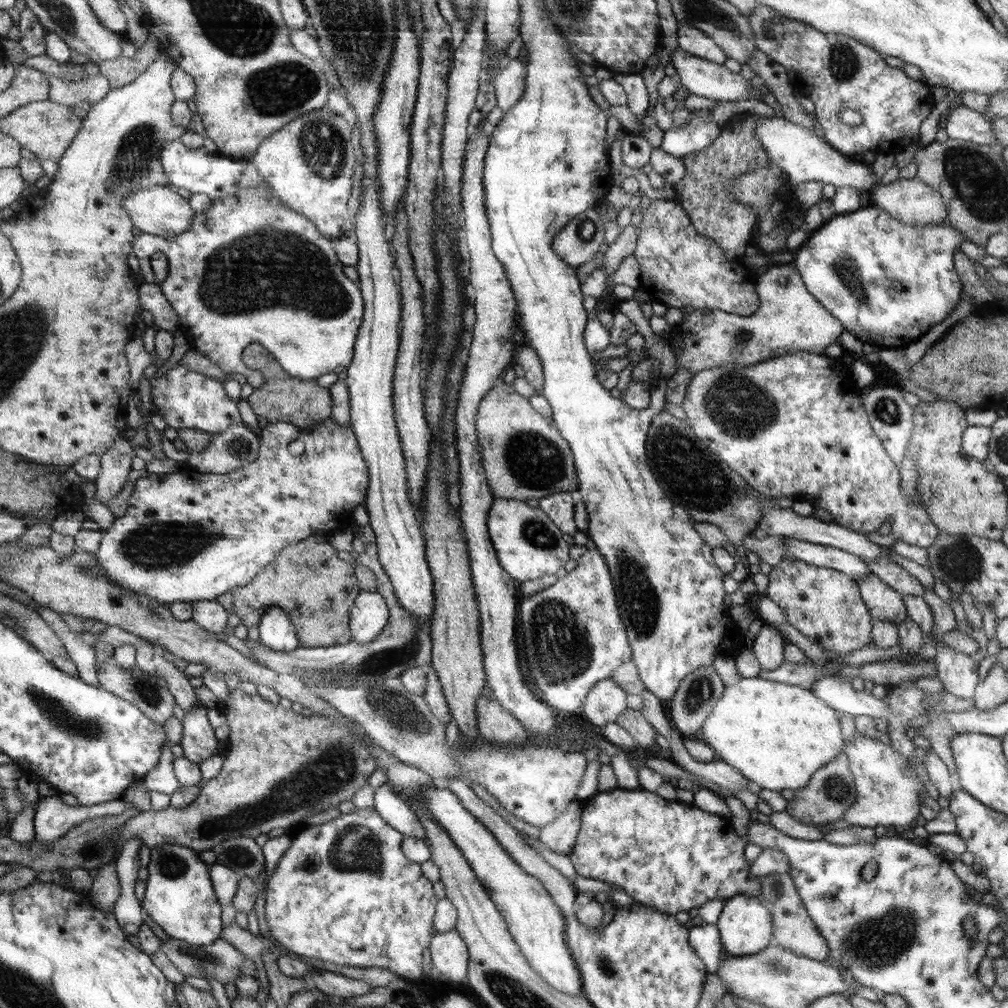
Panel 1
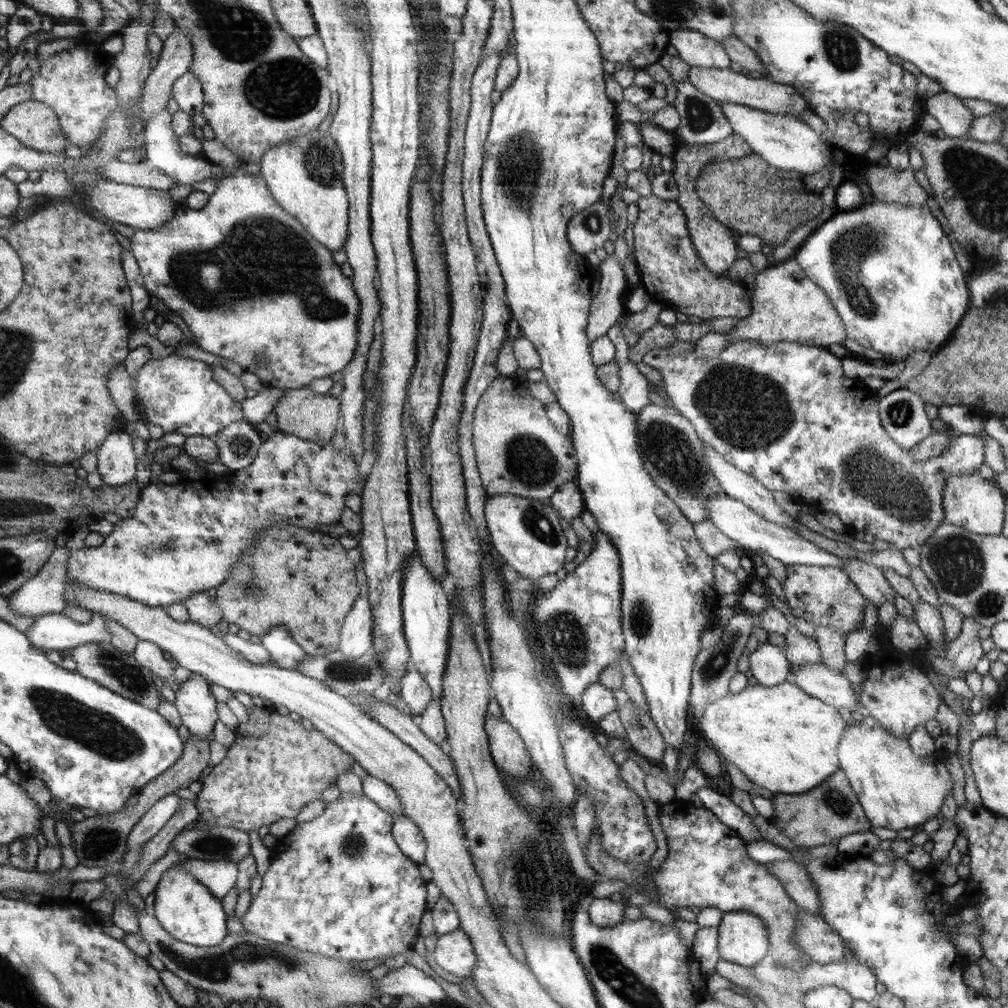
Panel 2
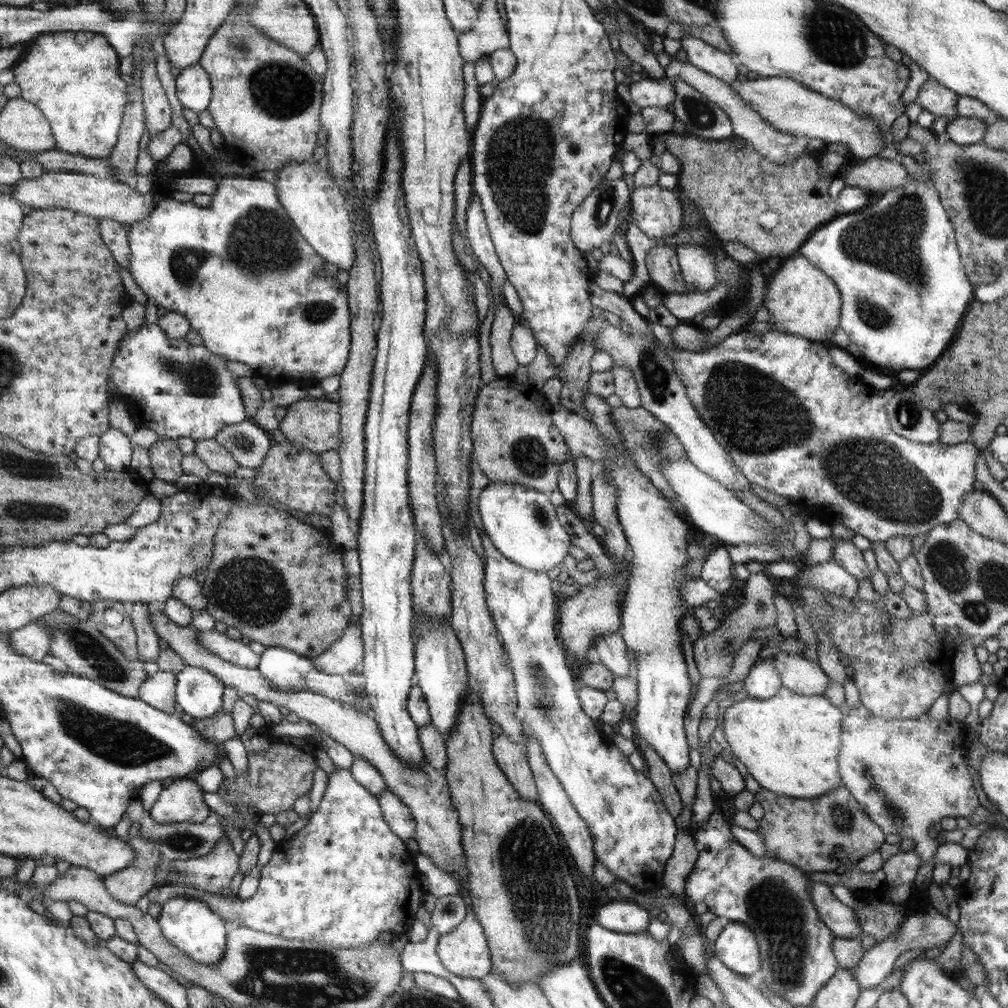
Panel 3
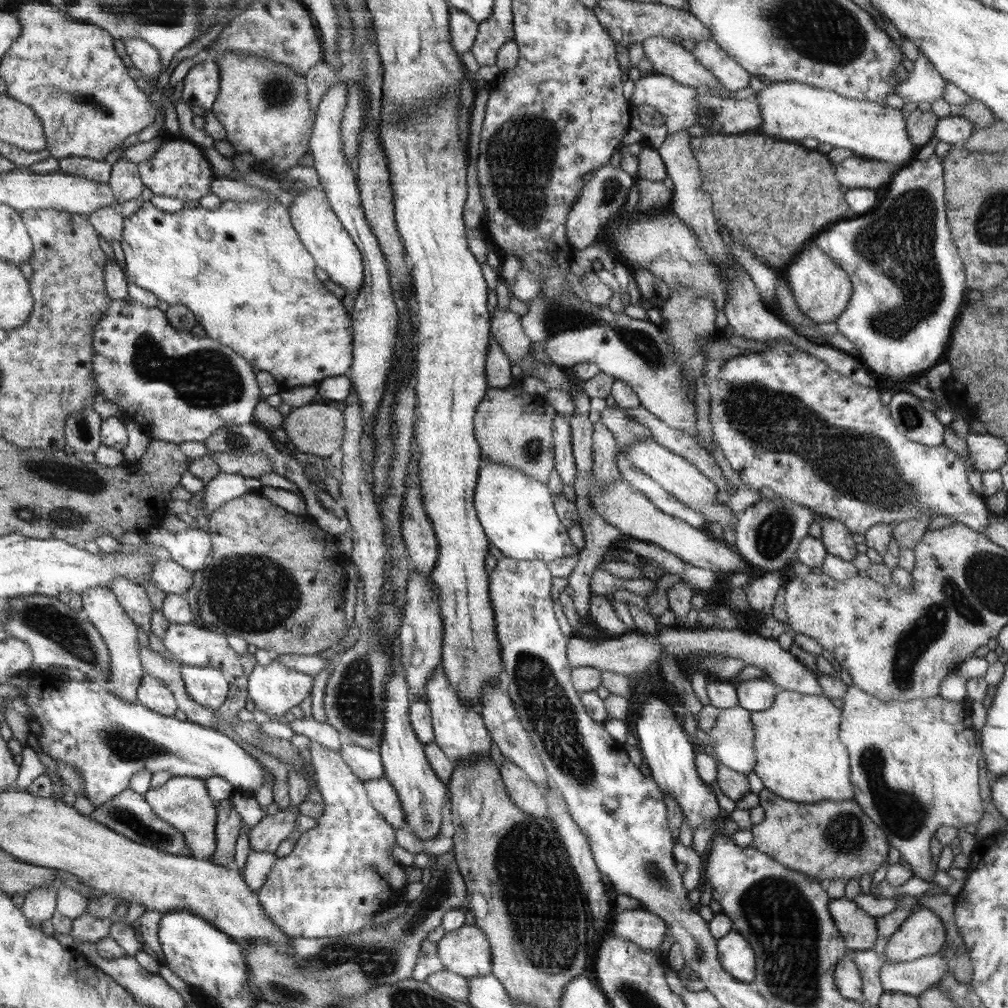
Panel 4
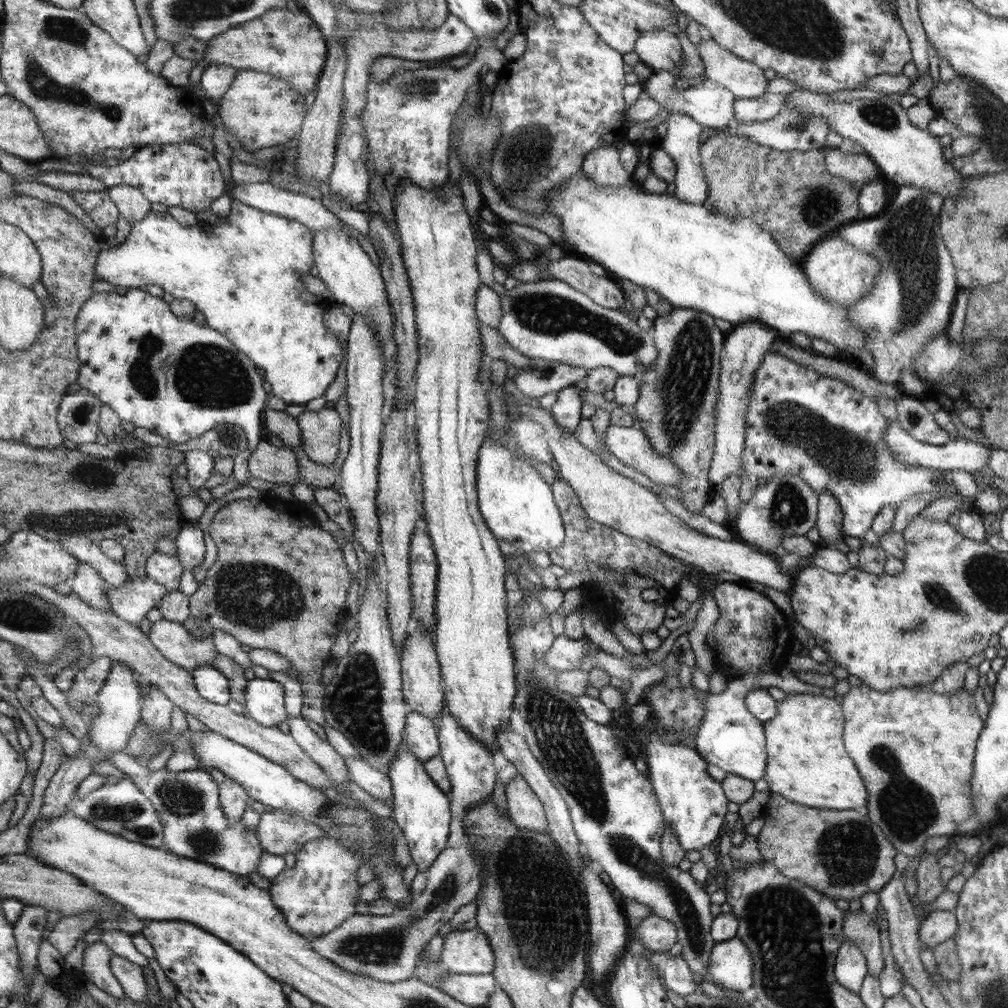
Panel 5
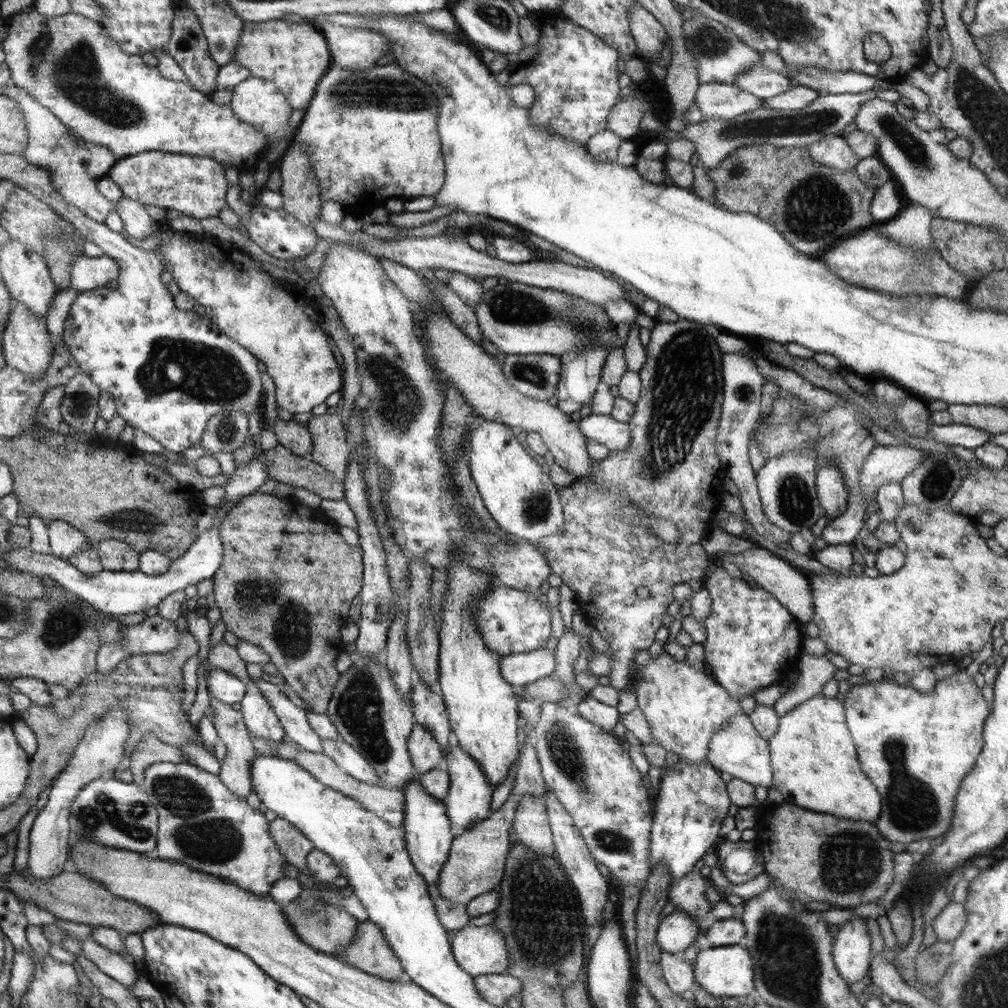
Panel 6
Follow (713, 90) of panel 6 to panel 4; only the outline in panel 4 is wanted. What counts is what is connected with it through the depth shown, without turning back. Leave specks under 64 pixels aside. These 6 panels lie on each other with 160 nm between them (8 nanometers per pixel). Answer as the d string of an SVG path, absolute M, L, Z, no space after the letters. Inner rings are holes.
M644 73L635 82L631 101L634 106L647 104L660 111L666 117L668 136L688 129L697 121L697 90L691 86L680 84L673 78L658 74Z

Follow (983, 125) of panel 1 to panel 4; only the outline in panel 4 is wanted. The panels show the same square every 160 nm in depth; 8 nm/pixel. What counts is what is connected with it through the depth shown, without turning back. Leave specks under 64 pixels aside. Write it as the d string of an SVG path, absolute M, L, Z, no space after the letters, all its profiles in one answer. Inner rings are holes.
M921 52L913 63L914 71L895 88L895 93L917 105L919 102L932 104L936 98L943 96L945 80Z

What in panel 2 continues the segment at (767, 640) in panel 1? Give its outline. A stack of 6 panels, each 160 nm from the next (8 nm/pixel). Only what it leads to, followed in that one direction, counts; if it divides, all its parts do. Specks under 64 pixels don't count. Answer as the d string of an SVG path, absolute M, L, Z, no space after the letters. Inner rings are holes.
M770 641L749 654L750 672L764 686L776 686L786 682L791 671L791 662L782 648L772 645Z

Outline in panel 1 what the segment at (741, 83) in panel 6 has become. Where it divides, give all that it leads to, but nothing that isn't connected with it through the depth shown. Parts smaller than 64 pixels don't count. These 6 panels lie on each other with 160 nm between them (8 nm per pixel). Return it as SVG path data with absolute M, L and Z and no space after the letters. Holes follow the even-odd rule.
M688 23L677 24L678 46L688 54L697 55L700 58L709 59L710 62L726 62L725 51L714 42L713 38L703 30Z

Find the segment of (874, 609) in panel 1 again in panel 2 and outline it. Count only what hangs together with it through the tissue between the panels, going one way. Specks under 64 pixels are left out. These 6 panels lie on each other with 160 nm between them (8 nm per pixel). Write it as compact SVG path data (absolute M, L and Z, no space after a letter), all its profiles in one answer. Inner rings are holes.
M846 558L844 571L870 604L879 608L884 602L891 602L895 597L895 590L885 574L873 564L864 562L861 558Z

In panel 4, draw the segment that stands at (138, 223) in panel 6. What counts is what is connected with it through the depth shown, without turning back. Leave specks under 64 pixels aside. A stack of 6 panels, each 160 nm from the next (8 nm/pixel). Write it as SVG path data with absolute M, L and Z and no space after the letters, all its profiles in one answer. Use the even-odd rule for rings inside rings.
M122 156L114 162L108 184L122 203L138 198L145 185L140 178L138 165Z

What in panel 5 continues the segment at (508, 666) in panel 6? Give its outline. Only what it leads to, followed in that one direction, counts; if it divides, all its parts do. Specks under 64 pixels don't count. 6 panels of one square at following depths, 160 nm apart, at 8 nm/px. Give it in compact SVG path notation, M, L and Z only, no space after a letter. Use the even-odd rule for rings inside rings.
M562 634L553 642L550 650L547 650L541 664L559 671L578 669L583 663L587 650L589 646L584 639L576 640Z

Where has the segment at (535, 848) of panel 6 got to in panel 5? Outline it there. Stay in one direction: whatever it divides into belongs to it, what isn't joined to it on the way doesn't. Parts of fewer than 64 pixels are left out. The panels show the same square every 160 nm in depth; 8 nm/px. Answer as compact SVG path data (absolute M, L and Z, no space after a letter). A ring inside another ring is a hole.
M519 774L505 786L507 816L524 830L536 835L548 835L548 822L543 802Z

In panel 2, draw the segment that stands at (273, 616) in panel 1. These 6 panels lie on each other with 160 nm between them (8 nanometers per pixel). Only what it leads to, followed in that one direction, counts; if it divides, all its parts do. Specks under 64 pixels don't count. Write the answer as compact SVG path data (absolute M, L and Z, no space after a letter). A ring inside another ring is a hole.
M274 625L263 637L263 647L272 655L273 664L283 669L297 670L297 664L306 653L292 638L288 629L282 625Z

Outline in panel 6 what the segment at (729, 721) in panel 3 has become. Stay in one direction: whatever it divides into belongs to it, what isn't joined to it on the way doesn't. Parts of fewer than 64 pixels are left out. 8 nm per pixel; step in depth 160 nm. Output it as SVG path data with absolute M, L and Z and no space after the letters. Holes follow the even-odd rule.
M820 694L799 704L779 718L778 730L768 746L773 787L782 794L784 801L820 814L870 824L878 822L880 794L860 770L842 702Z

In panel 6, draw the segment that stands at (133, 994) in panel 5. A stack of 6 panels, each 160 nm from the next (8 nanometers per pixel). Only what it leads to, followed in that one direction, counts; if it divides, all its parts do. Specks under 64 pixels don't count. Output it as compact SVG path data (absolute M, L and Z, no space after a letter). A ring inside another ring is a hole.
M93 938L78 941L81 944L82 956L86 956L90 962L94 962L103 973L108 974L108 976L111 976L114 980L128 988L134 986L138 979L136 977L138 970L133 963L126 962L120 953L100 946Z

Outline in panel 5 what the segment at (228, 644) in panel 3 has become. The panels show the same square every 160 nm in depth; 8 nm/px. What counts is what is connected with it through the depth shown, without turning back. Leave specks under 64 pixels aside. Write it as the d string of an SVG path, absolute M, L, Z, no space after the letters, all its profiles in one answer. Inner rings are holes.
M156 621L148 638L170 662L189 671L211 665L219 655L212 637L196 637L182 623Z

